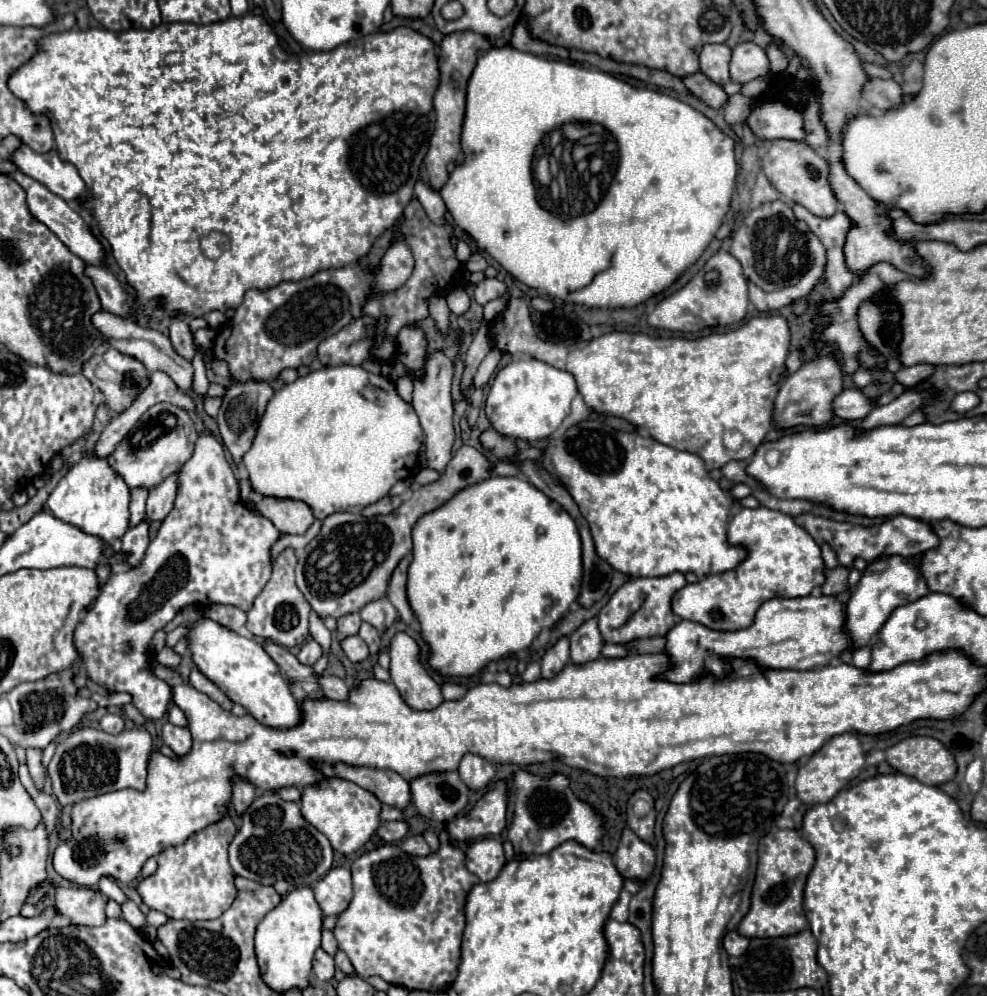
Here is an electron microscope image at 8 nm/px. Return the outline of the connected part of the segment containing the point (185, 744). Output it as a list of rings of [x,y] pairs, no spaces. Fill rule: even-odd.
[[[166,722],[162,726],[162,740],[166,746],[170,746],[174,750],[174,754],[178,756],[184,756],[190,752],[190,746],[192,746],[192,736],[190,736],[190,730],[188,728],[182,728],[182,726],[174,726],[170,722]]]

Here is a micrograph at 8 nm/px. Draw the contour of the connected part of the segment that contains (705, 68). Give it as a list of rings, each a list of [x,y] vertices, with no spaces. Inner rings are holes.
[[[704,44],[700,52],[700,70],[714,82],[714,84],[728,84],[728,62],[732,58],[732,48],[726,44]]]

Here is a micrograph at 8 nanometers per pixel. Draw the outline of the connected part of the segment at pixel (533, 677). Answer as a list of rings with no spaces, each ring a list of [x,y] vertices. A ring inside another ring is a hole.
[[[532,660],[532,662],[526,664],[526,670],[522,674],[522,680],[524,682],[536,682],[538,678],[540,678],[540,664],[536,660]]]

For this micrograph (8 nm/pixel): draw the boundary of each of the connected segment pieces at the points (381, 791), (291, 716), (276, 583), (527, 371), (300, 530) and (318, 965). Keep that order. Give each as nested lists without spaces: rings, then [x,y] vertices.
[[[318,764],[318,768],[322,770],[324,776],[344,778],[344,780],[350,780],[350,782],[354,782],[354,784],[370,790],[372,794],[378,796],[378,800],[382,804],[406,810],[406,806],[412,800],[410,782],[404,780],[400,774],[396,774],[392,770],[352,768],[352,766],[346,766],[346,764],[336,764],[336,766]]]
[[[200,618],[196,624],[188,626],[186,640],[196,668],[232,702],[242,704],[258,722],[270,728],[292,728],[300,722],[302,714],[298,700],[290,694],[288,682],[280,674],[276,662],[256,640],[244,638],[210,618]]]
[[[286,548],[274,562],[272,578],[264,586],[264,590],[258,594],[254,600],[252,608],[248,610],[248,624],[246,628],[260,638],[268,638],[272,642],[278,642],[286,648],[300,646],[308,638],[308,614],[310,606],[306,598],[300,594],[296,582],[294,582],[294,566],[296,566],[296,556],[292,548]]]
[[[536,358],[512,360],[496,374],[484,410],[490,426],[500,434],[508,438],[540,440],[548,438],[570,414],[570,402],[576,394],[578,388],[570,372],[558,370]]]
[[[262,496],[262,500],[256,502],[256,510],[272,520],[282,534],[304,534],[314,522],[310,506],[300,500]]]
[[[322,948],[316,950],[312,966],[314,966],[318,980],[330,980],[334,976],[334,958],[330,954],[326,954]]]

